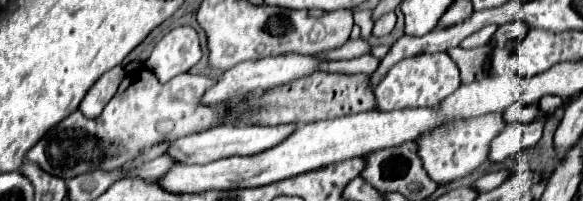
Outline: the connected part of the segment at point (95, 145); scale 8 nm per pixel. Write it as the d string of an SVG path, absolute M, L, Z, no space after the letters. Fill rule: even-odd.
M141 68L133 74L127 74L115 92L115 96L109 100L105 110L89 120L79 110L75 110L71 116L61 120L57 126L53 126L29 152L27 160L39 164L45 172L59 176L63 180L75 178L89 170L115 170L131 162L141 150L151 148L157 142L169 140L175 142L177 138L193 132L201 132L213 124L221 124L221 116L227 116L221 112L223 106L205 108L199 106L199 100L203 92L215 84L215 78L209 76L195 76L195 74L179 74L177 78L169 80L167 84L161 84L153 72ZM165 124L171 124L171 132L159 132L159 126L165 128Z

